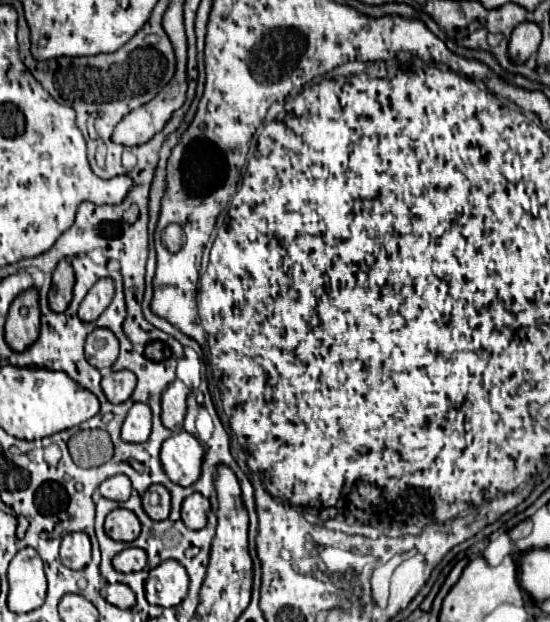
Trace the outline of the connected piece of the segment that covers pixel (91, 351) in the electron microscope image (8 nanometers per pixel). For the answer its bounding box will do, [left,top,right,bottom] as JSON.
[84,328,120,370]

